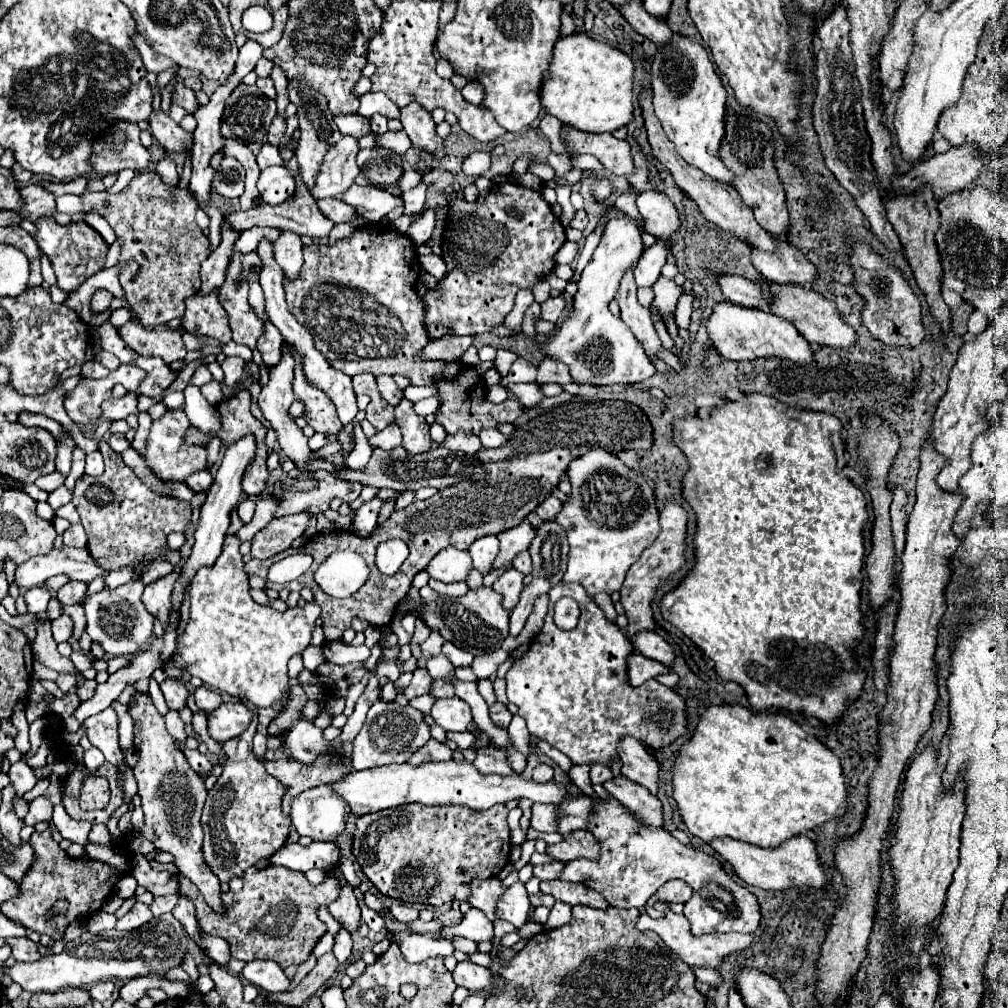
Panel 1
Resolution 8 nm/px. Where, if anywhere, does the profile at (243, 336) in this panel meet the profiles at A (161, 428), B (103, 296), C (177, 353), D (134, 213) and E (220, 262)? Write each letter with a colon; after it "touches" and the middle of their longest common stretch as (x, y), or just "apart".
A: apart
B: apart
C: apart
D: apart
E: touches (227, 268)

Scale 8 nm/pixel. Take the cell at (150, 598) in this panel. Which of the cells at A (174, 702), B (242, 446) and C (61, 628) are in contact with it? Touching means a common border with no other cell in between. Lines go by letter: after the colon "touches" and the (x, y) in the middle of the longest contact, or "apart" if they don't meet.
A: apart
B: touches (172, 597)
C: apart

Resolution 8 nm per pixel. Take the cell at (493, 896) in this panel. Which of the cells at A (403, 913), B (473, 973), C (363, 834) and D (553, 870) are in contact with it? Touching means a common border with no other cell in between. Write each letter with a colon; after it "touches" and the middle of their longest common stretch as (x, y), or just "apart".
A: apart
B: apart
C: touches (477, 880)
D: apart

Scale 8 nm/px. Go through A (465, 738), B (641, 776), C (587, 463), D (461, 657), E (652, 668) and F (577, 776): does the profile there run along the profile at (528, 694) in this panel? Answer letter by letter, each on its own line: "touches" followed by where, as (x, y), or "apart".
A: apart
B: touches (635, 739)
C: touches (581, 585)
D: apart
E: touches (628, 677)
F: touches (582, 764)

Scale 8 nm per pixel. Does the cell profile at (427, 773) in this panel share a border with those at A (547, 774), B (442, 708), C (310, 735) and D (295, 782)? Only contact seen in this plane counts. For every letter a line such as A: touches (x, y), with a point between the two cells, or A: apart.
A: touches (542, 782)
B: apart
C: apart
D: touches (342, 778)

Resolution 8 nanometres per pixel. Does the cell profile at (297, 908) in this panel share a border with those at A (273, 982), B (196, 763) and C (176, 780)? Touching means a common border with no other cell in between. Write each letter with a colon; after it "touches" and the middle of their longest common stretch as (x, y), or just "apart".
A: touches (267, 959)
B: apart
C: touches (203, 896)

